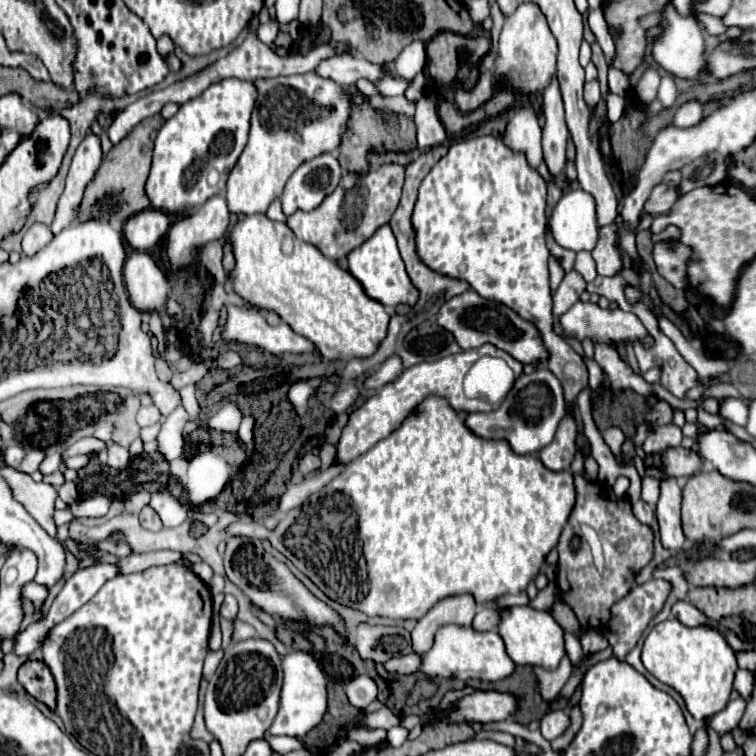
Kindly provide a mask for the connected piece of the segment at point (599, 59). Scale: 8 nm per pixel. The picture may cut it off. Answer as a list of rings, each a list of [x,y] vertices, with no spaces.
[[[592,44],[592,62],[598,68],[598,82],[600,82],[600,86],[606,88],[606,72],[608,72],[608,66],[604,62],[604,54],[602,54],[602,50],[600,50],[598,44]]]

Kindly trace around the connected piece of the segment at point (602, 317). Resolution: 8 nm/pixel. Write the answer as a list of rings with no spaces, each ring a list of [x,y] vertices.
[[[578,300],[566,314],[562,314],[558,318],[562,334],[566,338],[576,338],[578,342],[590,338],[594,344],[608,344],[612,348],[616,348],[618,344],[626,346],[626,344],[634,344],[636,340],[644,346],[644,348],[652,348],[654,346],[654,338],[648,334],[648,330],[644,328],[644,324],[638,320],[636,314],[632,312],[624,312],[620,308],[600,308],[598,304],[592,302],[582,302]]]

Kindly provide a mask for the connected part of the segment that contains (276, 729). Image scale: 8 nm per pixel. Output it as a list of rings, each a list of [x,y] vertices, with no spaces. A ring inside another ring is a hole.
[[[290,652],[282,660],[282,668],[284,668],[284,684],[282,684],[280,710],[268,732],[304,738],[316,724],[320,724],[326,712],[326,678],[318,662],[308,652]]]

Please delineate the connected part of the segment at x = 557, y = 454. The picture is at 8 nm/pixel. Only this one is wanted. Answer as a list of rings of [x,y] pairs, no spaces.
[[[478,136],[472,140],[464,140],[450,146],[448,154],[422,180],[412,224],[416,230],[416,250],[424,264],[432,266],[432,270],[440,274],[464,278],[482,298],[512,308],[520,318],[532,322],[538,328],[544,348],[548,350],[546,366],[562,382],[566,398],[566,416],[562,418],[554,440],[538,452],[538,458],[550,470],[570,470],[570,462],[576,452],[576,420],[572,414],[572,406],[580,390],[588,388],[588,370],[584,358],[574,348],[570,348],[570,344],[564,338],[560,338],[554,332],[552,294],[548,286],[550,252],[544,240],[546,182],[534,168],[528,166],[528,162],[524,162],[524,154],[512,154],[512,150],[508,150],[504,142],[500,142],[500,138]]]

